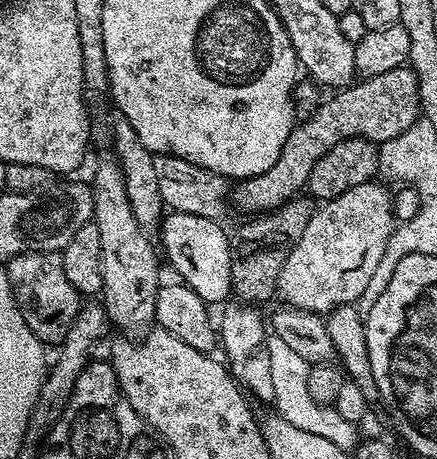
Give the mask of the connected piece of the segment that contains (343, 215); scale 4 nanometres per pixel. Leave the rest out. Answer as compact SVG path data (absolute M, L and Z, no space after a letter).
M378 183L361 184L315 207L308 226L304 226L304 234L300 234L282 262L276 296L279 301L282 299L283 305L319 314L328 314L341 304L357 305L360 294L364 294L376 271L376 266L380 266L380 258L384 256L390 235L396 230L390 192L385 188L385 183Z

